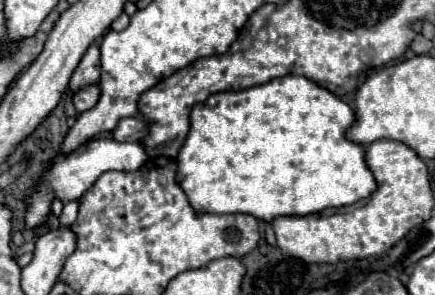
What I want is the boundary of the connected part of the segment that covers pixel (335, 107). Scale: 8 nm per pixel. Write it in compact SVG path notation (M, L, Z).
M285 75L281 79L273 79L265 85L257 85L257 87L245 89L245 91L237 91L237 93L209 95L207 101L197 103L191 109L191 115L189 115L189 125L191 127L189 127L187 139L185 139L185 143L183 143L183 147L179 149L179 155L177 155L177 183L185 191L191 207L197 213L217 213L217 215L247 213L247 215L253 215L255 219L261 219L261 221L267 221L267 223L271 223L273 219L283 217L283 215L303 217L303 215L319 213L319 211L331 209L331 207L353 205L355 201L365 199L375 191L375 179L373 179L371 171L367 171L361 145L345 139L345 131L351 127L353 121L355 121L355 111L347 103L343 103L337 95L331 95L327 89L311 83L307 77L301 77L301 75Z

